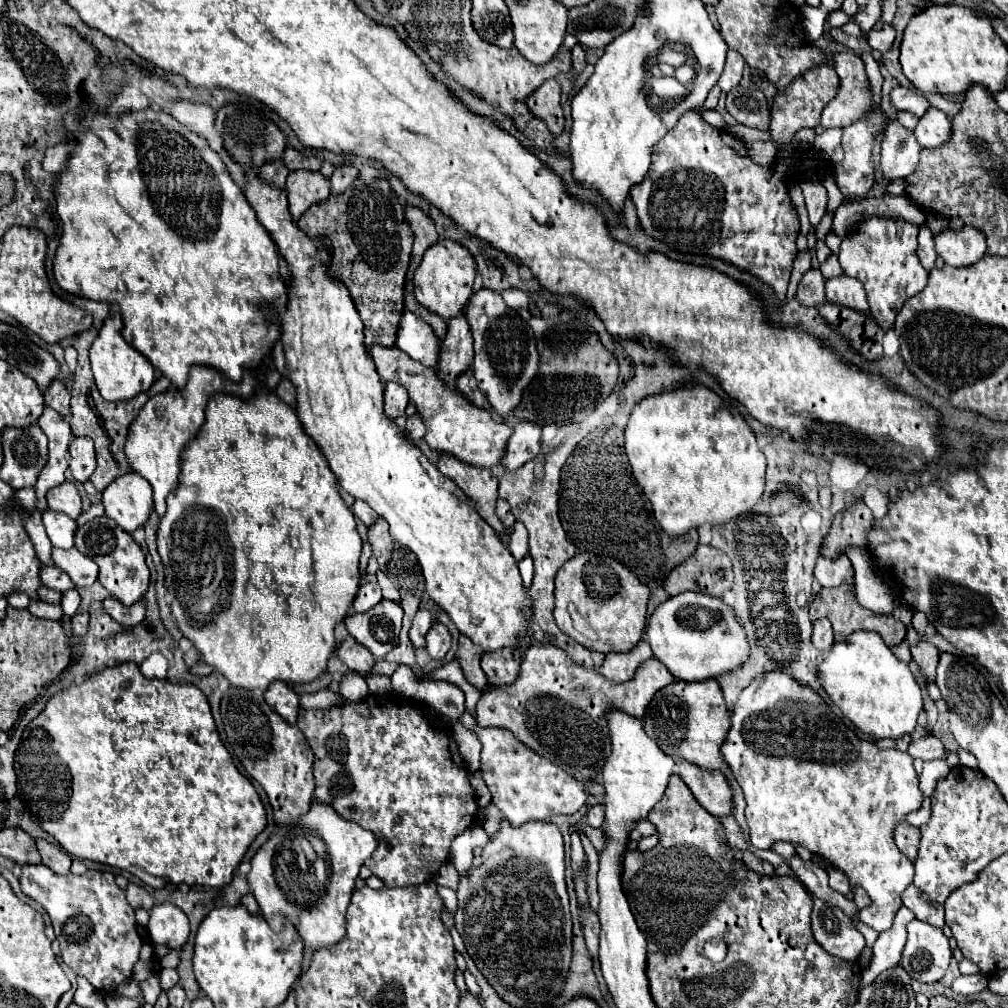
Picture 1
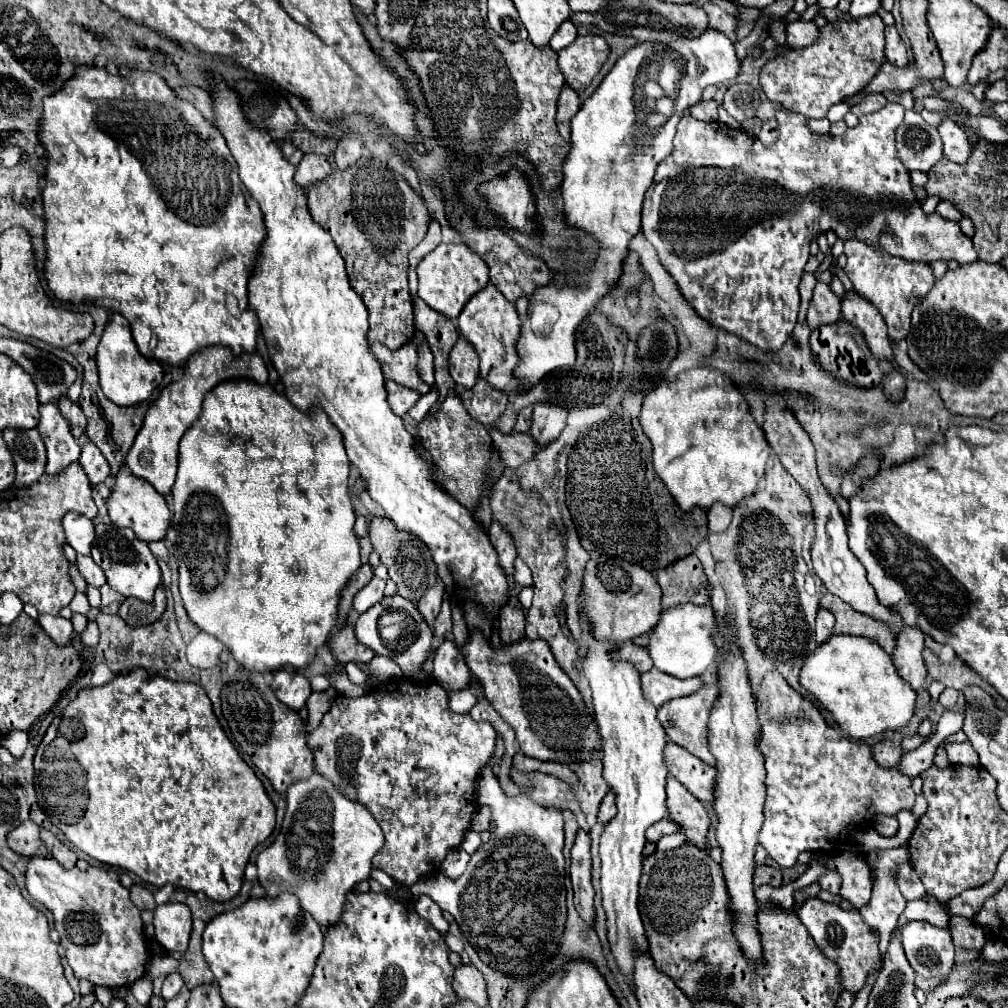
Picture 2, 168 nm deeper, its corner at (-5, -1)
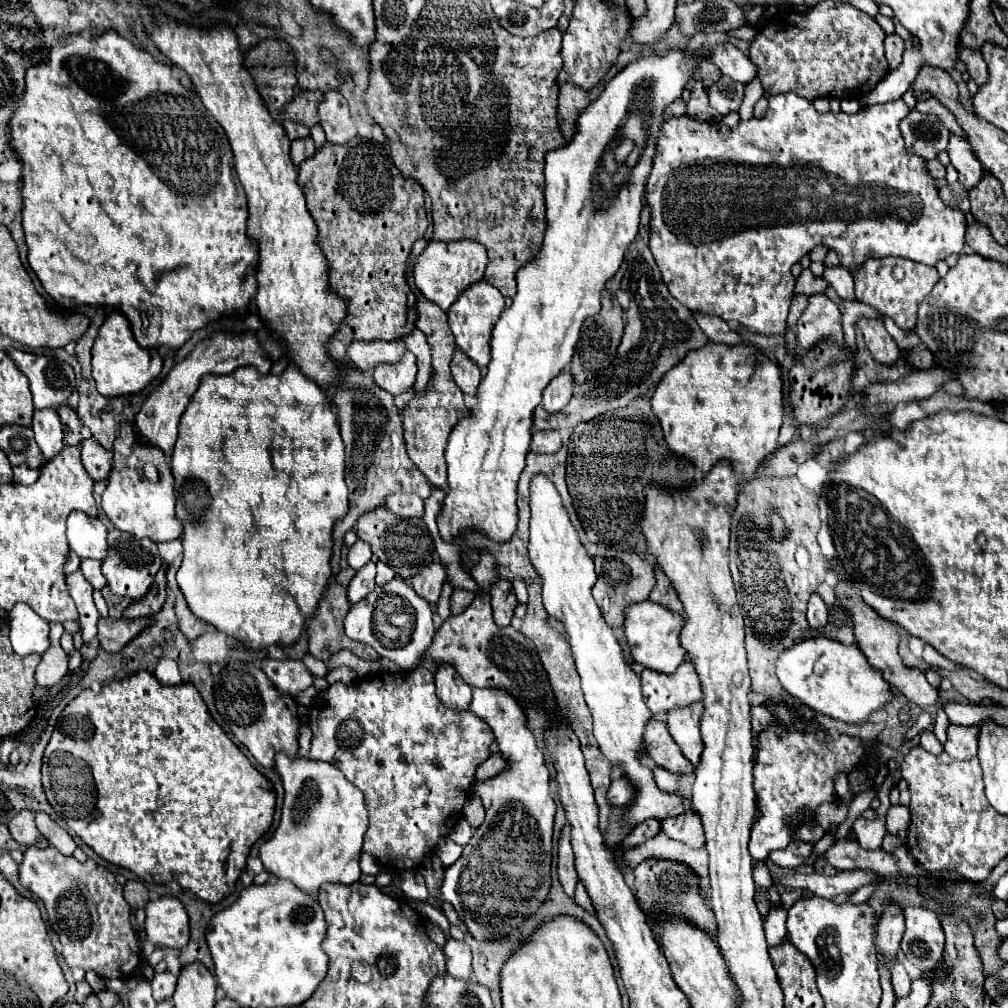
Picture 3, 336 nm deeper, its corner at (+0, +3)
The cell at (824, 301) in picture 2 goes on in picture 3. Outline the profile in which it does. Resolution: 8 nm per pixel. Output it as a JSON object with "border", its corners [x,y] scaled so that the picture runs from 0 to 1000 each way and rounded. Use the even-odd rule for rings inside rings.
{"border":[[[813,291],[803,295],[801,307],[791,318],[791,336],[799,348],[801,344],[807,344],[807,340],[813,340],[813,336],[828,336],[828,340],[838,340],[834,309],[820,293]]]}

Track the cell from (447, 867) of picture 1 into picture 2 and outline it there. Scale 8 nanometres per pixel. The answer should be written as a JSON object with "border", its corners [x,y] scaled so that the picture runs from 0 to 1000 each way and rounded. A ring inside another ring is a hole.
{"border":[[[454,840],[454,842],[446,844],[446,846],[444,846],[444,850],[442,850],[442,852],[440,852],[440,856],[438,856],[440,868],[442,868],[444,872],[454,872],[454,870],[460,866],[460,862],[462,862],[464,852],[466,852],[466,848],[464,848],[458,840]]]}

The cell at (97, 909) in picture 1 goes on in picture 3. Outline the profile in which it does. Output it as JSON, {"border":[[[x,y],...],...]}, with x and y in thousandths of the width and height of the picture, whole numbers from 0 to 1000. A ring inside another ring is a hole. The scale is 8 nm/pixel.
{"border":[[[29,840],[23,848],[21,876],[45,896],[51,922],[63,938],[64,955],[82,963],[92,961],[104,971],[130,971],[138,959],[140,939],[130,922],[130,900],[122,892],[122,880],[114,874],[114,868],[92,852],[78,856],[72,848],[63,848],[55,840]]]}

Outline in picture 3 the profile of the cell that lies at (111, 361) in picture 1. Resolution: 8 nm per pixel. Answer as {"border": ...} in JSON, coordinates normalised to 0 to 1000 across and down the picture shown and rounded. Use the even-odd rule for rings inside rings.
{"border":[[[112,307],[106,311],[102,322],[98,324],[94,342],[92,342],[92,376],[96,388],[102,394],[118,394],[128,390],[138,390],[160,370],[160,354],[156,346],[142,346],[132,334],[126,314]]]}

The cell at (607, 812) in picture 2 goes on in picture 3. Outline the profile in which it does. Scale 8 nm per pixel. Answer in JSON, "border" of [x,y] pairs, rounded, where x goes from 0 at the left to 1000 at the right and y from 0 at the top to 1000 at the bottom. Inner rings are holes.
{"border":[[[618,771],[608,775],[606,781],[604,781],[604,787],[602,787],[602,793],[610,801],[622,799],[626,795],[626,777],[622,777],[622,773],[618,773]]]}

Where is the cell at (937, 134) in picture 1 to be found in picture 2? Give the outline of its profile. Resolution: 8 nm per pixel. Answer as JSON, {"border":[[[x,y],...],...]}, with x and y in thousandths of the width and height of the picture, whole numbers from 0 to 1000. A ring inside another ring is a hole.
{"border":[[[937,118],[931,124],[931,132],[937,142],[937,156],[946,162],[958,162],[962,154],[960,134],[944,118]]]}

